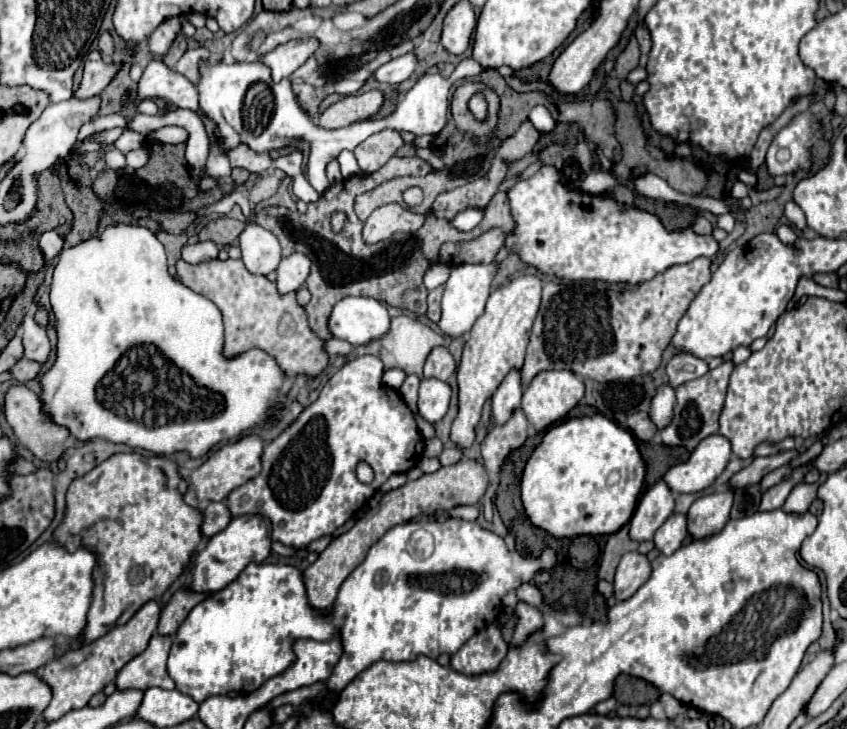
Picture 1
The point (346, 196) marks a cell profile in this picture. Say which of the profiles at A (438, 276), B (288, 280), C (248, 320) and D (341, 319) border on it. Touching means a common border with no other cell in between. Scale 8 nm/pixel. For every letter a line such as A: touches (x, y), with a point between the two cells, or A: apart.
A: touches (423, 275)
B: touches (310, 262)
C: touches (310, 326)
D: touches (355, 296)

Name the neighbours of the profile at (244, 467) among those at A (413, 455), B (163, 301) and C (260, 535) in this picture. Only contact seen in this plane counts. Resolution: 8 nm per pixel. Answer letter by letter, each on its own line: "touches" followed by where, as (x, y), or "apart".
A: touches (250, 478)
B: touches (233, 439)
C: apart

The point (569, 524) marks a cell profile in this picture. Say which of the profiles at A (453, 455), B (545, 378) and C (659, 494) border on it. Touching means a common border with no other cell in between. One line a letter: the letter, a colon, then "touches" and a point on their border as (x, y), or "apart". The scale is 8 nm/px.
A: apart
B: touches (555, 423)
C: touches (636, 505)

